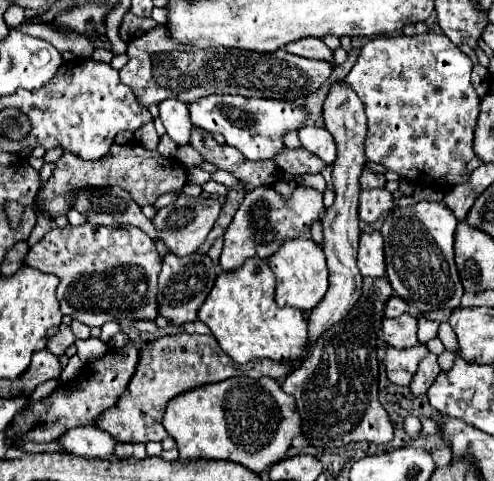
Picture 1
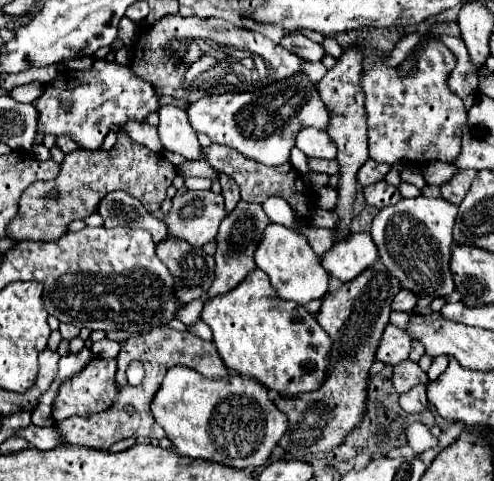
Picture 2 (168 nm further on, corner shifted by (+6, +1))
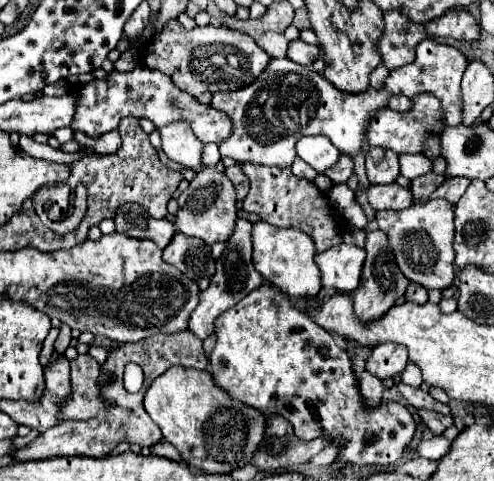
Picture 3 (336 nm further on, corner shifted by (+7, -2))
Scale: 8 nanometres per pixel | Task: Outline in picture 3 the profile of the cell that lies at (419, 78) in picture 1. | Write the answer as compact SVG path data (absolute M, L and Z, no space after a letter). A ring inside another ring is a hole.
M417 94L409 112L395 112L389 108L377 110L373 122L369 122L367 142L369 146L379 146L383 150L393 150L395 154L423 154L427 138L441 136L445 130L445 118L441 110L441 100L433 94Z

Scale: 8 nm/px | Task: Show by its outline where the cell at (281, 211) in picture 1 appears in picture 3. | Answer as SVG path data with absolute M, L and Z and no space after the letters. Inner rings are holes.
M237 218L235 230L233 230L231 238L225 242L225 250L223 250L221 258L217 260L217 272L211 278L209 288L205 292L201 292L201 296L199 296L199 306L197 306L197 310L193 310L193 318L189 320L189 330L193 334L197 334L201 340L205 340L209 334L213 334L213 322L221 312L229 310L241 298L245 298L251 290L255 290L263 284L263 276L253 268L253 262L251 262L251 228L253 228L253 224L249 220Z

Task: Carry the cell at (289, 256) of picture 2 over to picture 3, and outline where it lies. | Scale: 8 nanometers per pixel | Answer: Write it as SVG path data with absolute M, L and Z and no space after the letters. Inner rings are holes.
M265 222L253 224L253 264L271 284L293 300L315 298L321 290L321 272L315 264L315 246L311 238L299 230L275 228Z

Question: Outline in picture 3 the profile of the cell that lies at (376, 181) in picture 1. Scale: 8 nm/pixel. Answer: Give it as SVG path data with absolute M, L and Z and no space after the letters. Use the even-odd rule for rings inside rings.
M369 148L365 158L365 168L371 184L391 184L399 176L397 154L393 154L391 150Z

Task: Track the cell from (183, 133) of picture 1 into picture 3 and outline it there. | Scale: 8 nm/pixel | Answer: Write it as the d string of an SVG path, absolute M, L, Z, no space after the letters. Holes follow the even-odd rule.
M183 120L171 122L163 128L159 128L161 142L163 142L163 152L167 154L169 160L179 162L191 170L201 170L201 154L203 154L203 142L193 134L191 126Z

